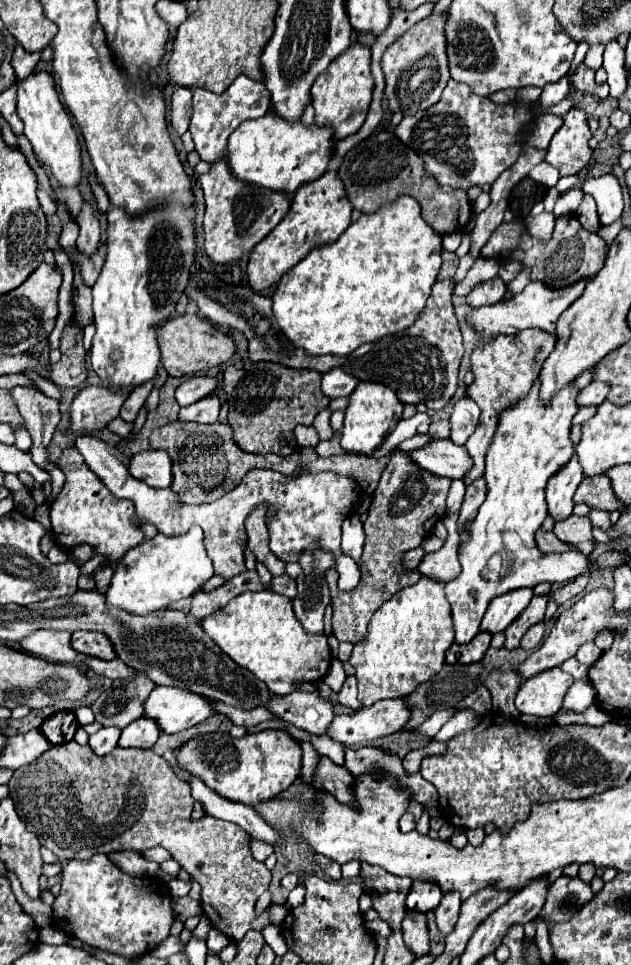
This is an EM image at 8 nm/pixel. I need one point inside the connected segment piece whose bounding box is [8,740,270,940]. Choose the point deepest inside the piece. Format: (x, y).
(78, 803)

